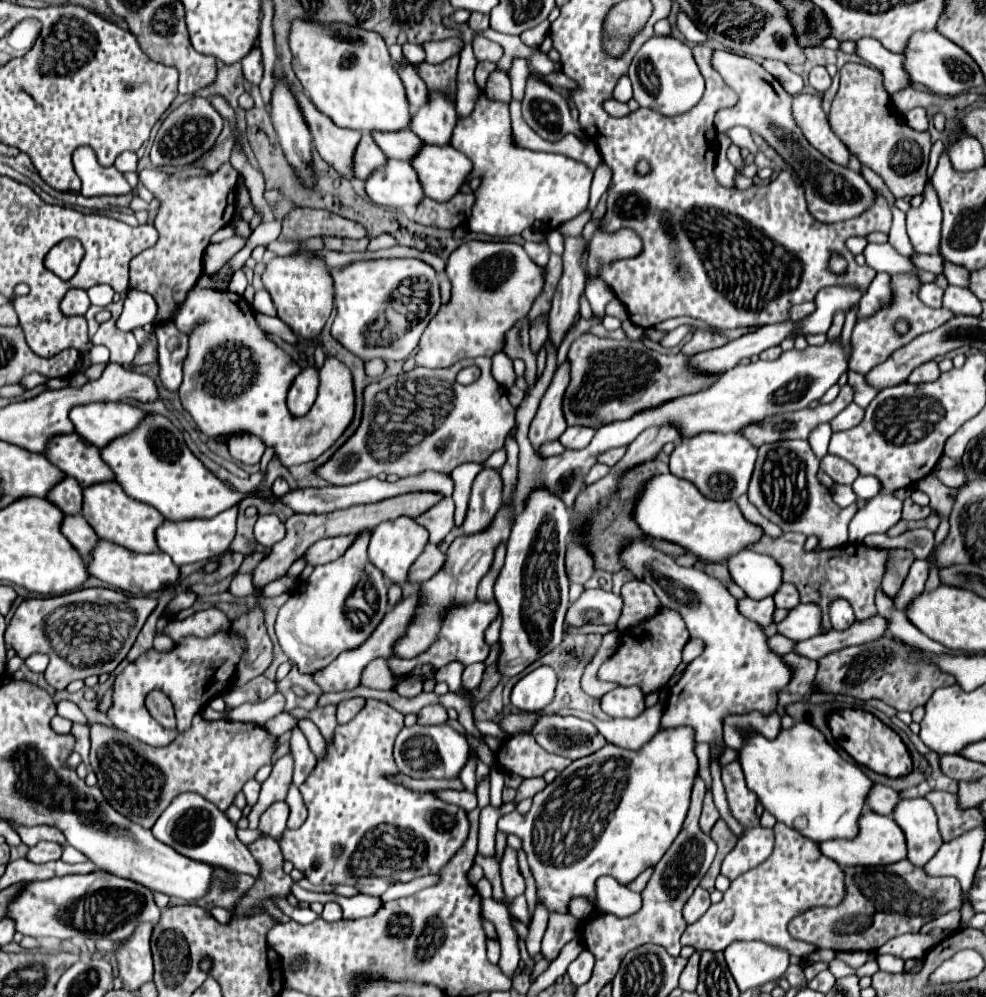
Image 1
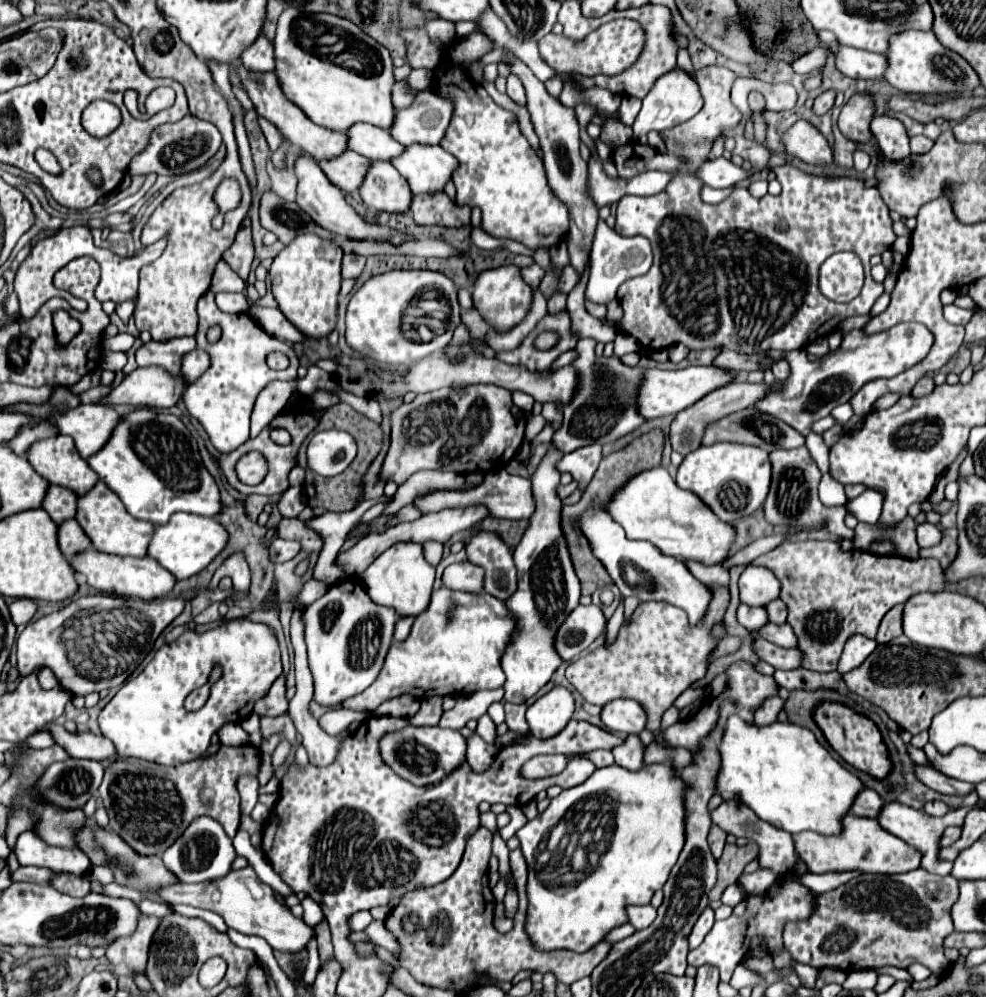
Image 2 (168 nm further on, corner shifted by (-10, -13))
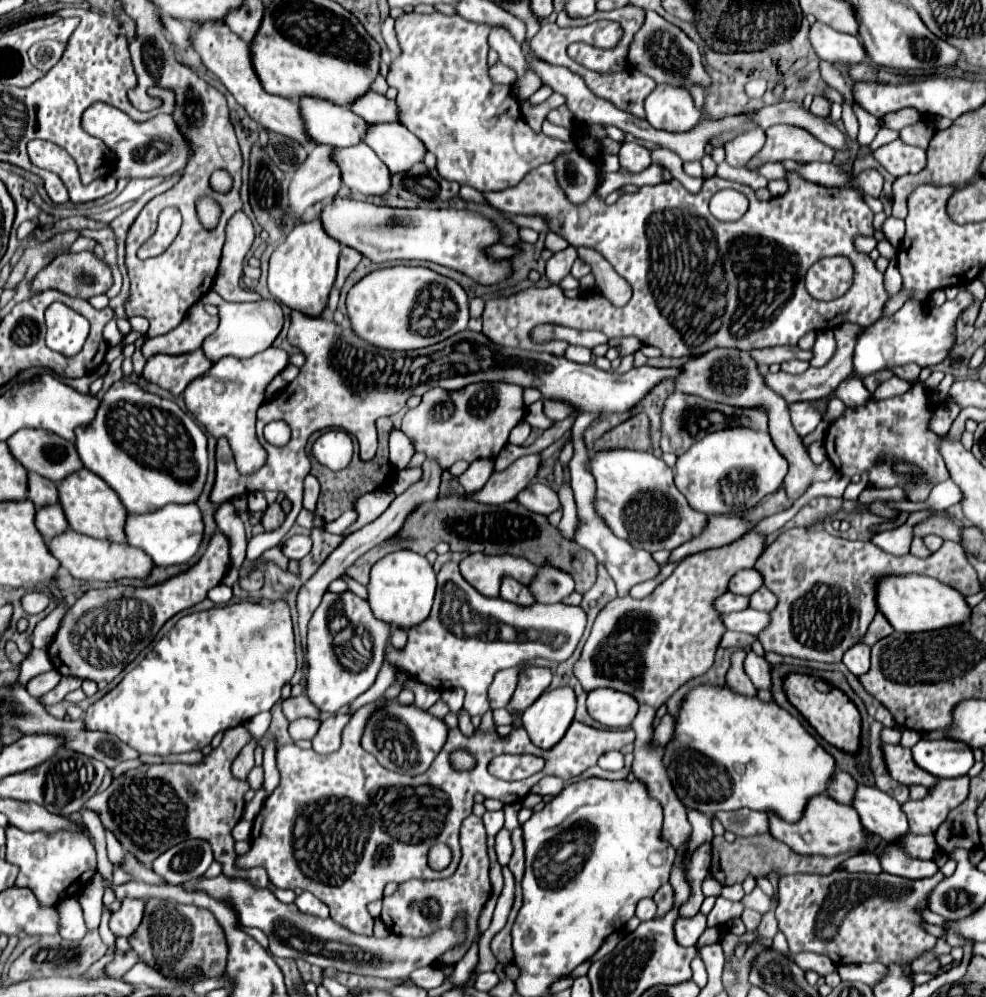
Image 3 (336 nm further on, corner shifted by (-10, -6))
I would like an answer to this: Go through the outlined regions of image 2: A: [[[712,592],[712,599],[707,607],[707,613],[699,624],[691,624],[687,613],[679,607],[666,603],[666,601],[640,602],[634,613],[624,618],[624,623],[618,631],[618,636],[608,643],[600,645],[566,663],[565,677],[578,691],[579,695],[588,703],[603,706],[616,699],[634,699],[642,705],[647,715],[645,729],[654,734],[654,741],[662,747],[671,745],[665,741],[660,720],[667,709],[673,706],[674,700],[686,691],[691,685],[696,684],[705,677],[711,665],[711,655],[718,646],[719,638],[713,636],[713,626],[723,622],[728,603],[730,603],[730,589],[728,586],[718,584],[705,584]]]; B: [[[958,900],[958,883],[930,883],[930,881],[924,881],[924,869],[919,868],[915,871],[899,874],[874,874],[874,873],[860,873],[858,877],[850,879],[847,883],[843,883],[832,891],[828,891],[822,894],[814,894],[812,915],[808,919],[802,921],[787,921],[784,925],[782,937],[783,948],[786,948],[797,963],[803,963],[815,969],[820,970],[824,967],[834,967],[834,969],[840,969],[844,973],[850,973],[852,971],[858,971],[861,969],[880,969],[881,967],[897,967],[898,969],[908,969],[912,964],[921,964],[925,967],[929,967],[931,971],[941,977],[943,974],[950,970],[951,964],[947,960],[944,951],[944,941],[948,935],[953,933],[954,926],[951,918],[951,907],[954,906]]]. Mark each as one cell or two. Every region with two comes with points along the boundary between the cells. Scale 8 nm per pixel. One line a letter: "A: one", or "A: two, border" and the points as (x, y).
A: one
B: one

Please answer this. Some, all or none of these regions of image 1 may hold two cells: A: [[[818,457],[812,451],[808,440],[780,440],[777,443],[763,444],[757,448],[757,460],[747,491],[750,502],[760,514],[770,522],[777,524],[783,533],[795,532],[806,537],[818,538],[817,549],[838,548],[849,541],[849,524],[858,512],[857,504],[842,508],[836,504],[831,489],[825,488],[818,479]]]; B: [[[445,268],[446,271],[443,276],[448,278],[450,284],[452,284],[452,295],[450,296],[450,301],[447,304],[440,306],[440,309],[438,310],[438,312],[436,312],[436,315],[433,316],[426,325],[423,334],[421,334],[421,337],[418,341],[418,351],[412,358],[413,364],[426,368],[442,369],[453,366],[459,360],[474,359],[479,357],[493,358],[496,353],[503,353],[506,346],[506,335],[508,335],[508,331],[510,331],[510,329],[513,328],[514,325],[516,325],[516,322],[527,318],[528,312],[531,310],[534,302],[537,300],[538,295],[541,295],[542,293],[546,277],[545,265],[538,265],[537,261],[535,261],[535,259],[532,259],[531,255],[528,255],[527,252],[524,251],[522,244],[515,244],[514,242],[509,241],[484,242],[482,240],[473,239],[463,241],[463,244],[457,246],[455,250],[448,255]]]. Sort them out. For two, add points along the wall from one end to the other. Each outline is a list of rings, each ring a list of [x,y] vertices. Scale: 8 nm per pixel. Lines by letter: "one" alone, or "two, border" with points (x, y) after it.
A: one
B: one

